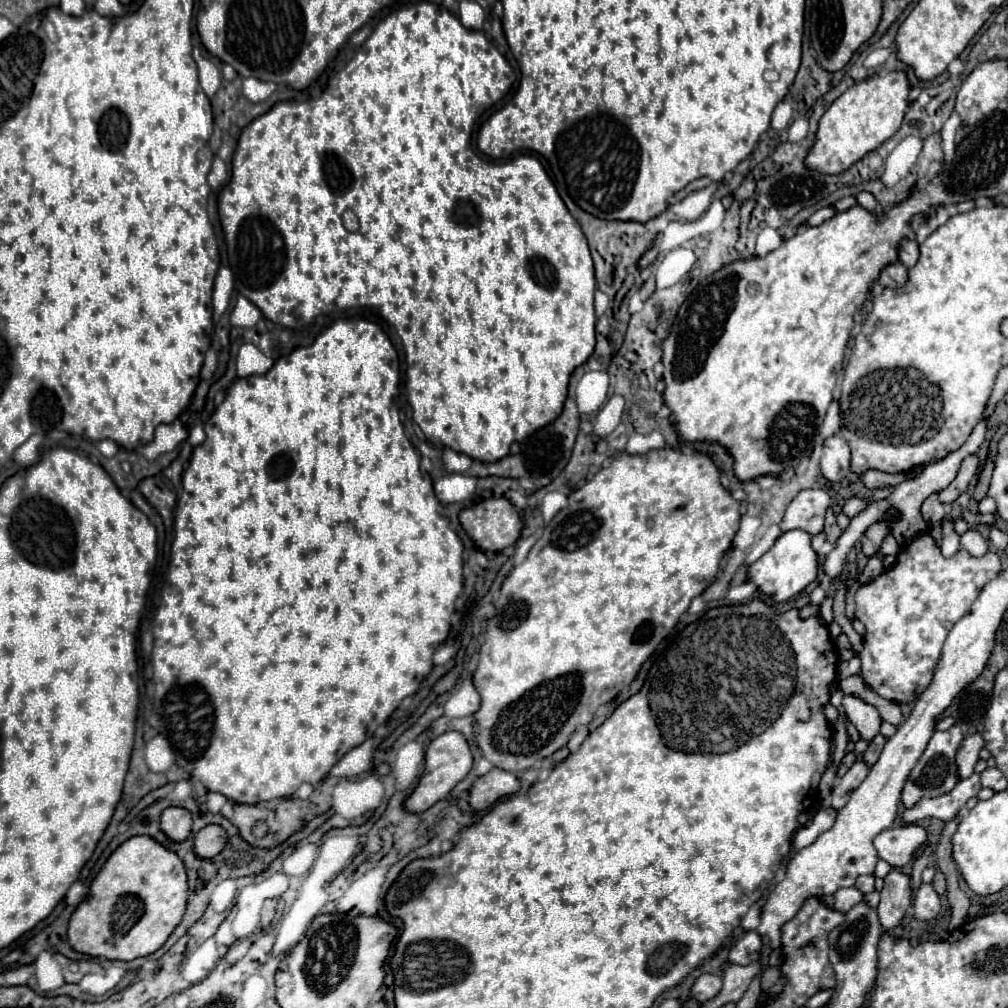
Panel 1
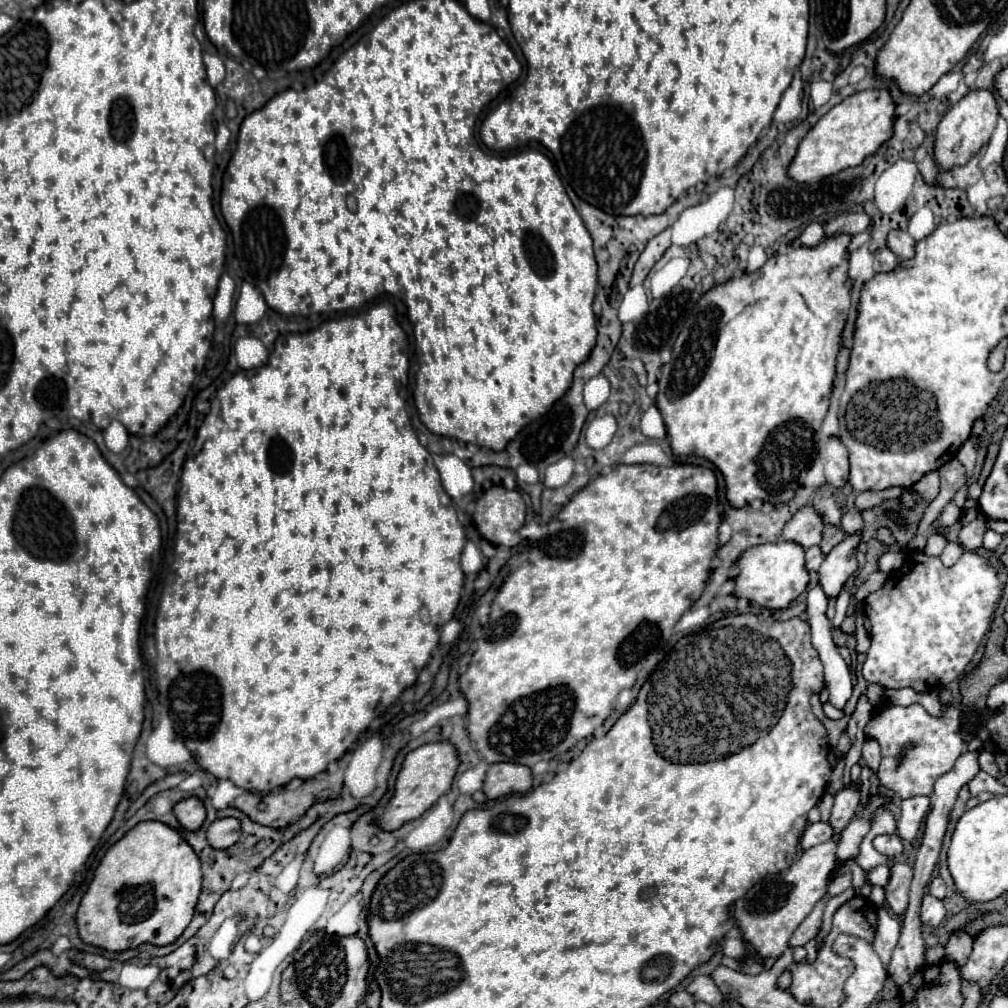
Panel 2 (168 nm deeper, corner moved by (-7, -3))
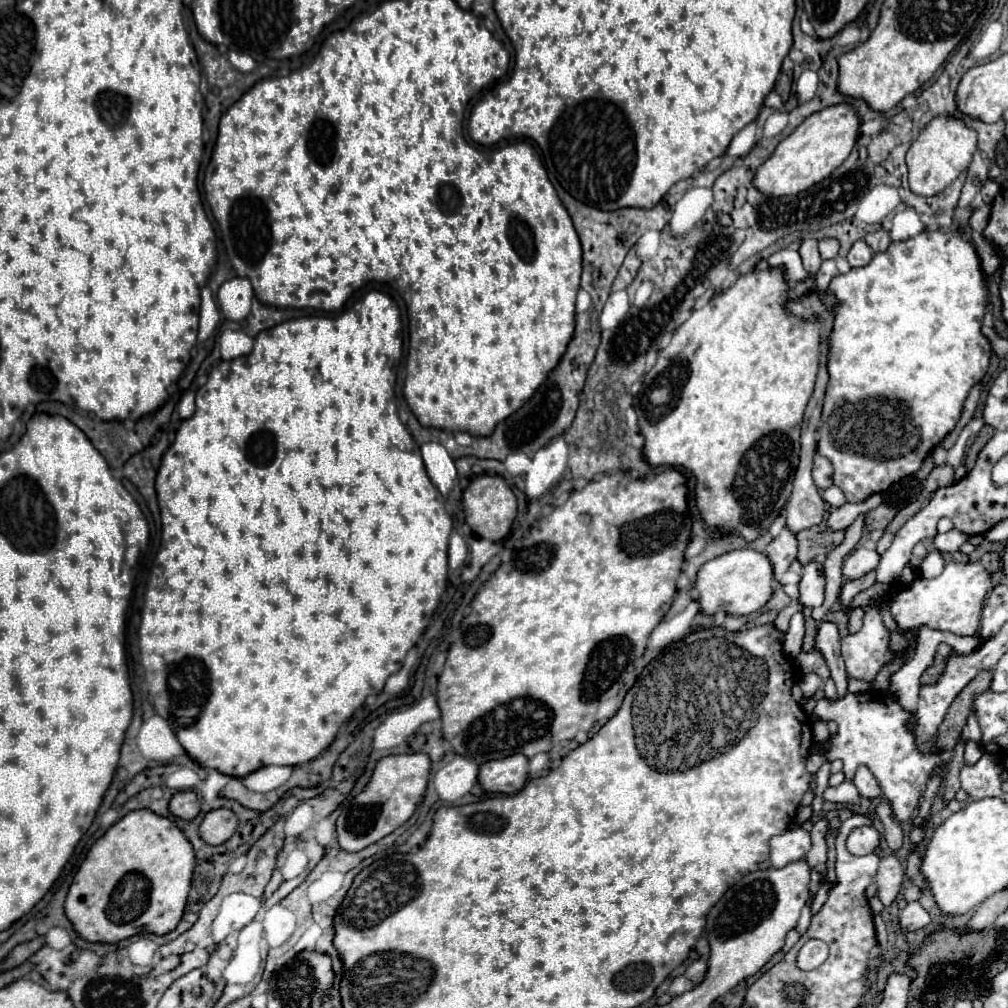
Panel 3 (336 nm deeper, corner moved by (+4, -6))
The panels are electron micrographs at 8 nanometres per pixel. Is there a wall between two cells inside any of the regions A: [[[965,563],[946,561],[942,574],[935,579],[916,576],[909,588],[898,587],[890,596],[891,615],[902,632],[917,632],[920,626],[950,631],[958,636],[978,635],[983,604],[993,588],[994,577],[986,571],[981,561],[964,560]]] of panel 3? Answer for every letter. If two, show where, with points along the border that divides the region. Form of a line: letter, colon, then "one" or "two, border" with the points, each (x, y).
A: one

